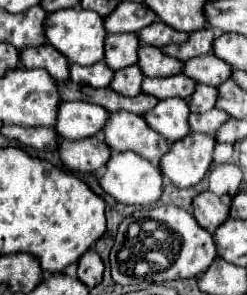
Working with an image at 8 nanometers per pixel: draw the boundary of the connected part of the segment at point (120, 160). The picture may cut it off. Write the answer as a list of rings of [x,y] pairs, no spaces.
[[[124,151],[124,153],[112,153],[102,175],[98,177],[100,187],[104,189],[104,193],[112,195],[118,203],[124,205],[154,205],[164,189],[164,181],[160,175],[160,169],[152,163],[148,163],[148,159],[134,155],[132,151]]]

